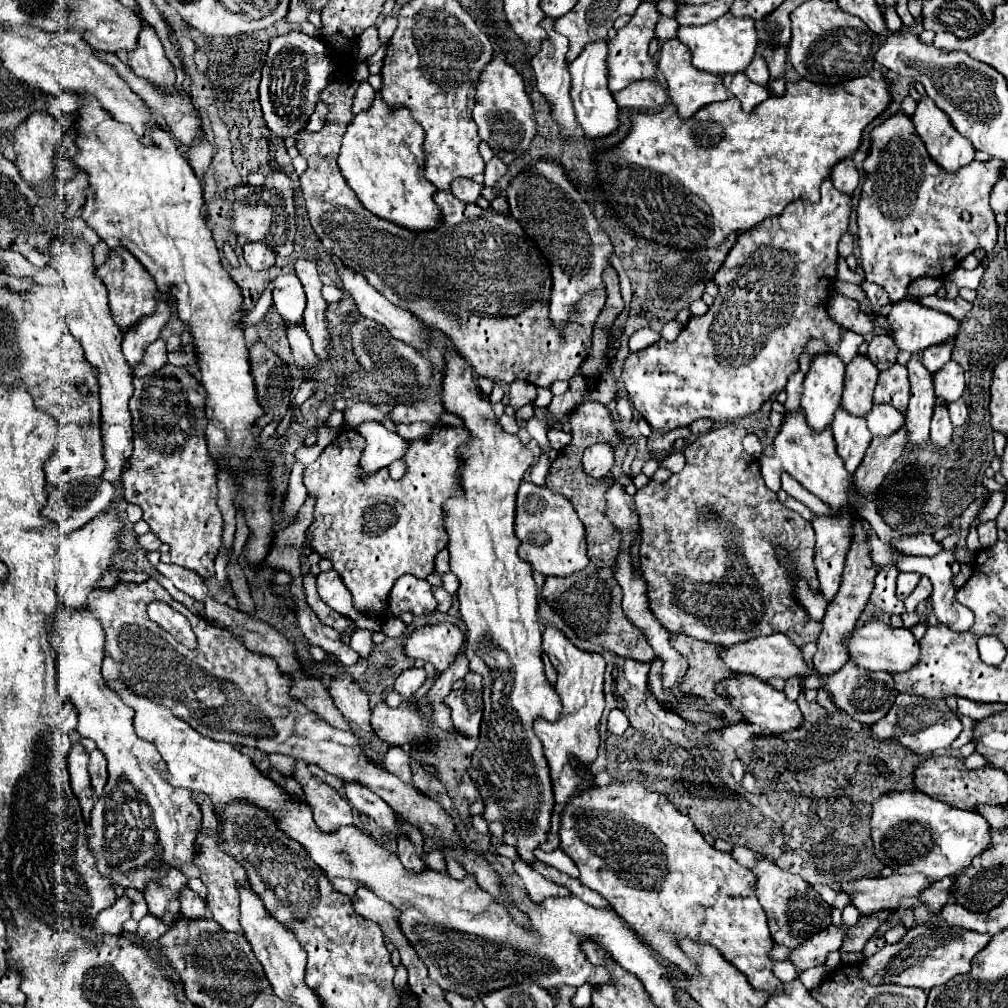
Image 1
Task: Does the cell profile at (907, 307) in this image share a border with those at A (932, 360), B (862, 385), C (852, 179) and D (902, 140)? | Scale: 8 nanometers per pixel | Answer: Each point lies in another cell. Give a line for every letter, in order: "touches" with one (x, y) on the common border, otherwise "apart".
A: touches (937, 343)
B: apart
C: apart
D: touches (898, 300)

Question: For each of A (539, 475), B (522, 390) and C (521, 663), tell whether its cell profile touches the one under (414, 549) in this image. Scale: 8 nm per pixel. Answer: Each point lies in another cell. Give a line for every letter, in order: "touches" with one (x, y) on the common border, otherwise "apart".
A: apart
B: apart
C: touches (461, 484)

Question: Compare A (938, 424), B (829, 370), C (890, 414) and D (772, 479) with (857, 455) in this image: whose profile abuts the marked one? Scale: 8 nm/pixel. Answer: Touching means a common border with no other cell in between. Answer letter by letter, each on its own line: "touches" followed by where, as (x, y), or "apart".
A: apart
B: touches (833, 414)
C: touches (868, 426)
D: touches (838, 452)

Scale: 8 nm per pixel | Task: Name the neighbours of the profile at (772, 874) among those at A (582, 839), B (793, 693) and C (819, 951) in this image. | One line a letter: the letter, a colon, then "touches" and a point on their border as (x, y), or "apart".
A: touches (762, 907)
B: apart
C: touches (811, 936)

